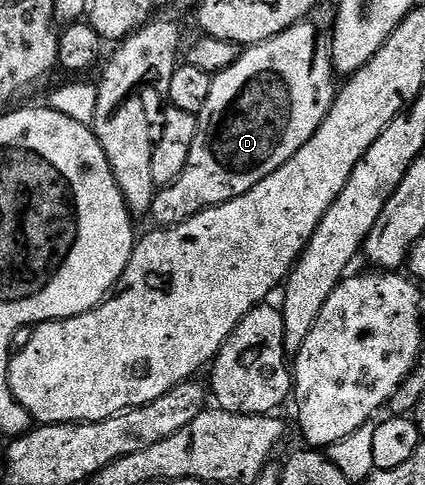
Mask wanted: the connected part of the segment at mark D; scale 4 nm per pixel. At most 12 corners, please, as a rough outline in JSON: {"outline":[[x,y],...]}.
{"outline":[[312,19],[213,76],[157,226],[246,195],[332,110]]}

